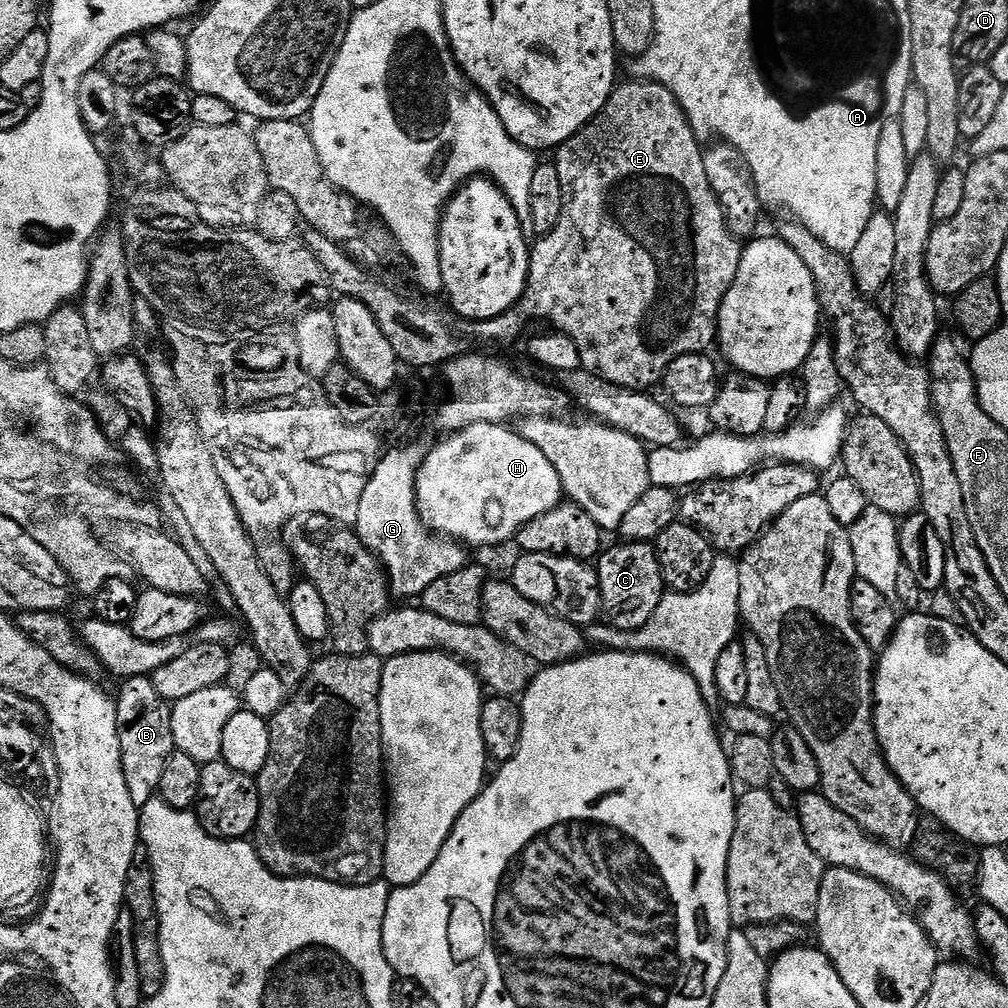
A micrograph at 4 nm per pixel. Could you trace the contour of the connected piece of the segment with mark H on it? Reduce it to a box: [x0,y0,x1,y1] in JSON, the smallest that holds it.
[416,424,564,548]

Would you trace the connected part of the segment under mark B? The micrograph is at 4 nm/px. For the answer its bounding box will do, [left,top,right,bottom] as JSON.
[115,676,176,806]

